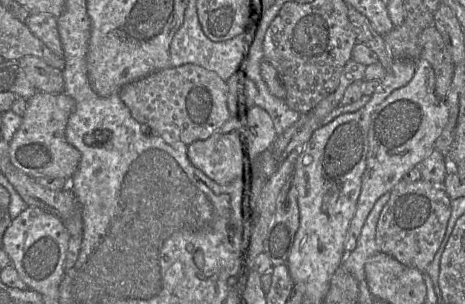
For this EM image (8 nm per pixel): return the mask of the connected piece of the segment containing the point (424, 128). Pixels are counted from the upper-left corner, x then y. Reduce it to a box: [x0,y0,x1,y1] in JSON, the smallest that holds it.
[345,59,449,252]

